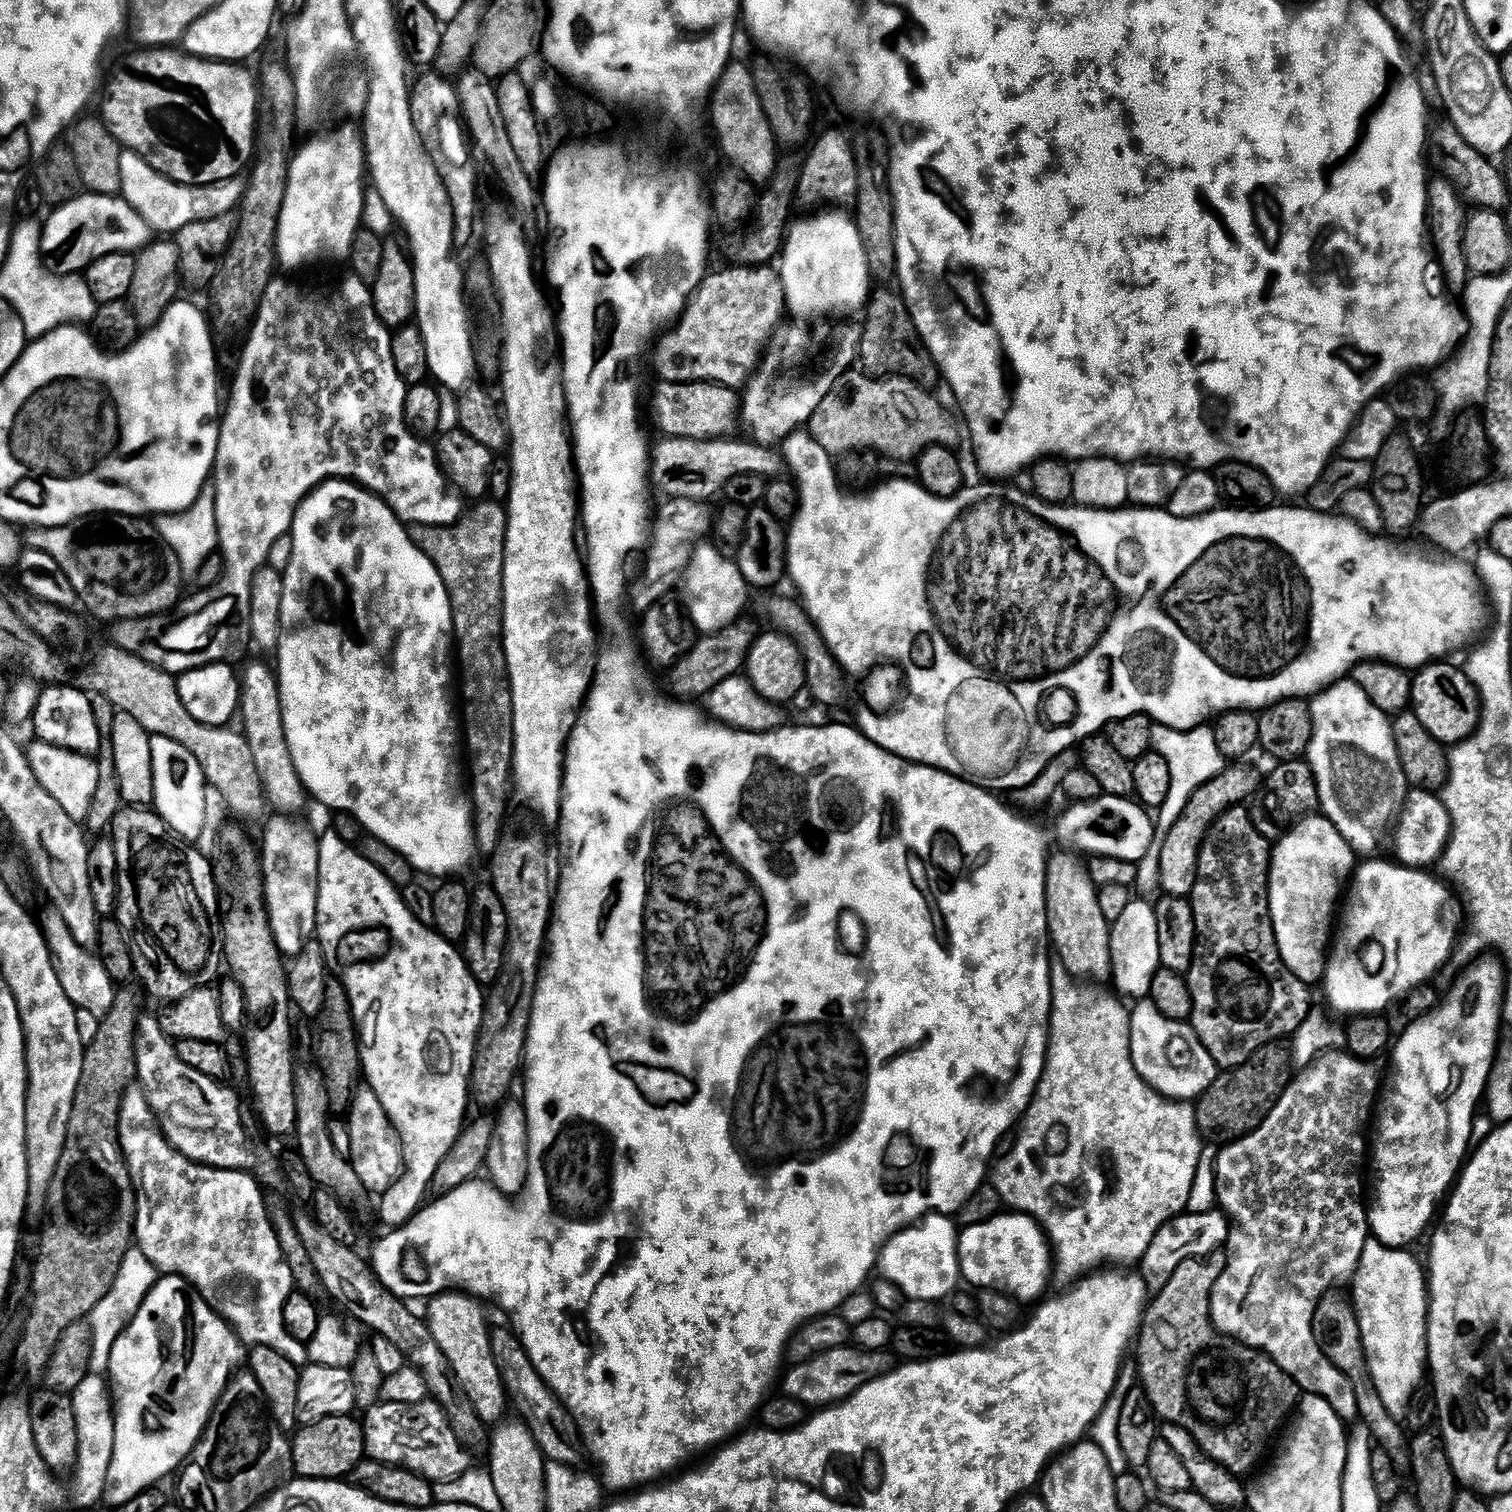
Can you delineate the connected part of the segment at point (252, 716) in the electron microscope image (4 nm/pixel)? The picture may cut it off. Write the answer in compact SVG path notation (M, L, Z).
M252 664L242 672L240 685L239 719L244 719L242 734L250 746L250 754L254 754L254 766L258 766L260 781L265 786L266 800L284 814L296 814L307 800L309 793L300 781L298 770L294 766L294 758L290 754L290 746L286 742L286 726L282 718L282 702L280 701L280 681L277 673L272 672L264 664Z

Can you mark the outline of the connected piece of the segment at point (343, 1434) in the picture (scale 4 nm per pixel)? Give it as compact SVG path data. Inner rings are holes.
M324 1416L302 1428L290 1440L292 1467L297 1477L343 1481L351 1477L353 1470L365 1459L364 1425L359 1419L355 1420L352 1416Z

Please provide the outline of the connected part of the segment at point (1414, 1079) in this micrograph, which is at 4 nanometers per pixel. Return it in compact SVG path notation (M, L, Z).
M1416 1019L1409 1023L1409 1028L1395 1041L1396 1049L1392 1052L1392 1089L1389 1090L1388 1096L1381 1095L1378 1100L1378 1107L1374 1112L1374 1128L1376 1124L1376 1144L1370 1148L1370 1164L1372 1160L1372 1168L1376 1171L1376 1197L1370 1201L1370 1232L1377 1240L1381 1240L1388 1248L1407 1249L1408 1244L1412 1244L1419 1238L1420 1234L1433 1223L1432 1215L1436 1212L1436 1203L1453 1187L1454 1181L1457 1179L1458 1173L1461 1171L1462 1165L1465 1163L1466 1157L1469 1155L1470 1147L1468 1143L1473 1143L1473 1123L1476 1115L1476 1103L1483 1101L1486 1096L1486 1089L1480 1084L1480 1051L1470 1051L1468 1046L1466 1050L1458 1050L1452 1048L1450 1044L1446 1046L1446 1033L1440 1036L1440 1032L1436 1032L1436 1036L1428 1036L1428 1024L1419 1024Z

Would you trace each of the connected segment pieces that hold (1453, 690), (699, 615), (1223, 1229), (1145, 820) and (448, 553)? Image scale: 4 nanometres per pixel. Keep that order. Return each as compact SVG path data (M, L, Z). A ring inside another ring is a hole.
M1433 662L1412 676L1411 711L1415 712L1418 722L1430 730L1430 734L1445 746L1463 744L1480 725L1481 693L1472 684L1464 670L1455 668L1452 662Z
M699 545L691 555L684 579L690 594L688 612L693 625L703 634L712 635L726 629L742 615L748 600L749 585L742 578L739 565L726 559L715 545Z
M1213 1210L1213 1212L1190 1213L1183 1212L1164 1223L1147 1248L1140 1261L1142 1267L1140 1272L1149 1289L1157 1291L1164 1289L1166 1282L1182 1262L1206 1256L1210 1252L1221 1249L1227 1243L1230 1225L1222 1212Z
M1105 794L1094 802L1072 804L1069 809L1064 824L1070 831L1076 832L1072 840L1081 853L1088 852L1087 854L1093 857L1103 856L1109 860L1123 861L1129 866L1136 866L1151 848L1155 823L1149 809L1135 799Z
M480 502L473 512L465 511L455 524L437 526L435 524L411 525L413 542L434 562L442 582L448 588L460 588L460 580L480 580L480 576L496 576L496 564L504 564L504 539L508 529L508 513L505 505ZM492 568L492 572L484 572Z

